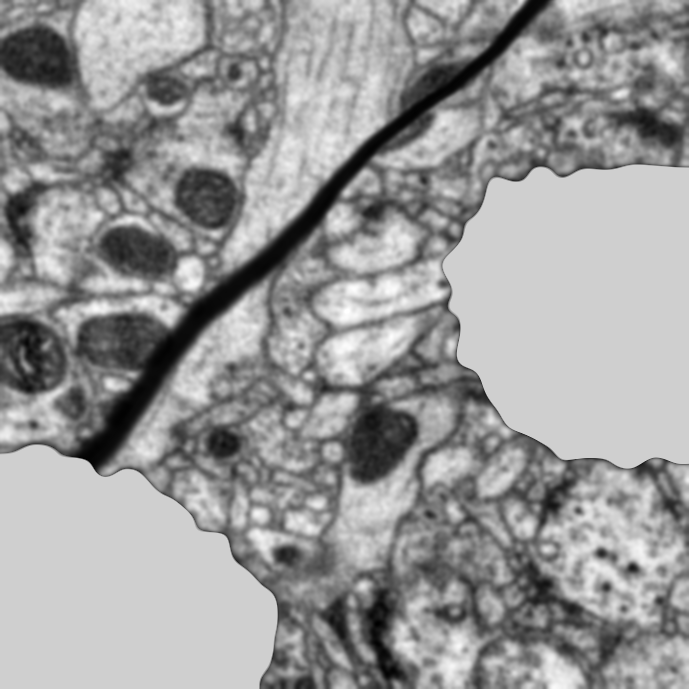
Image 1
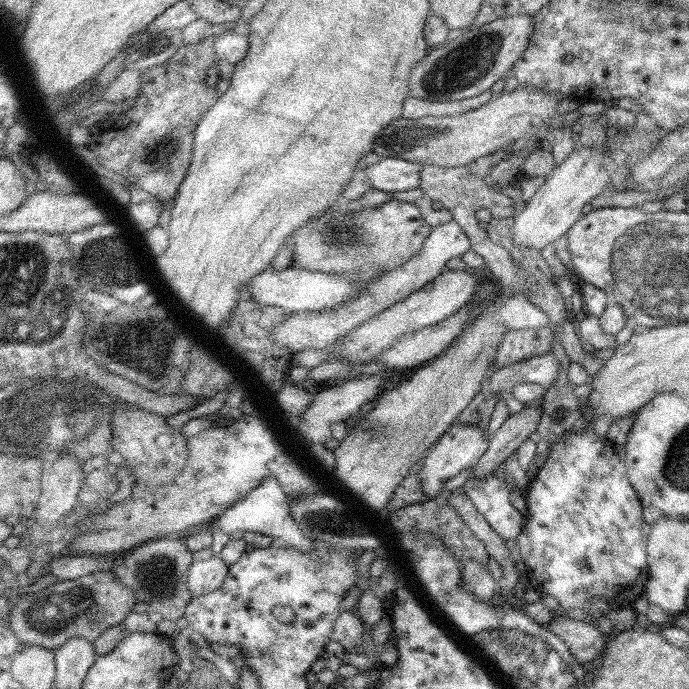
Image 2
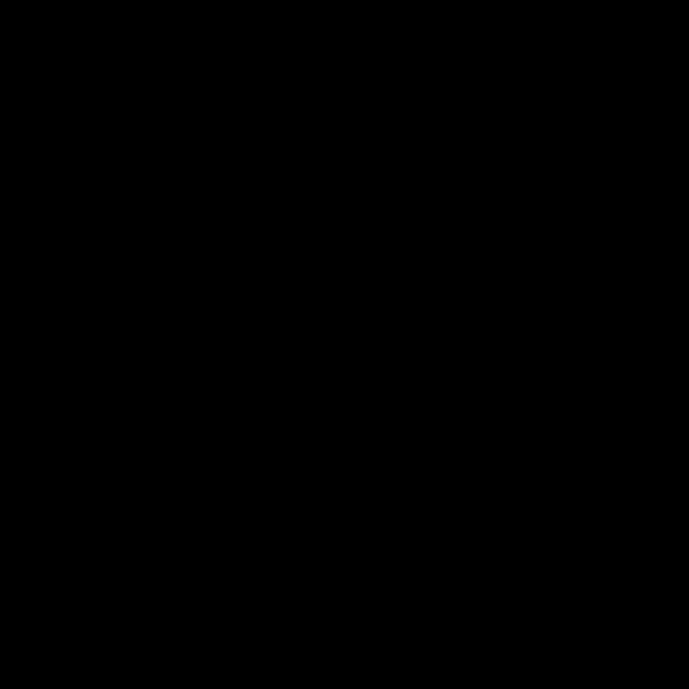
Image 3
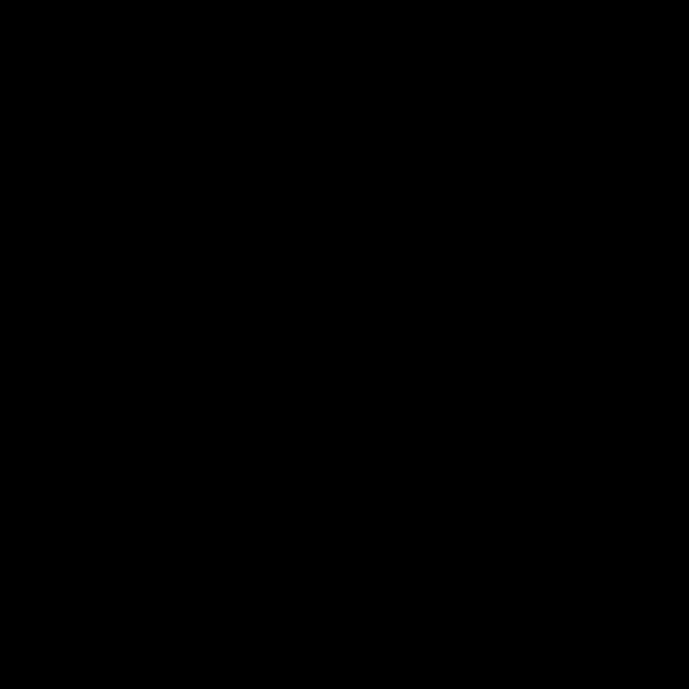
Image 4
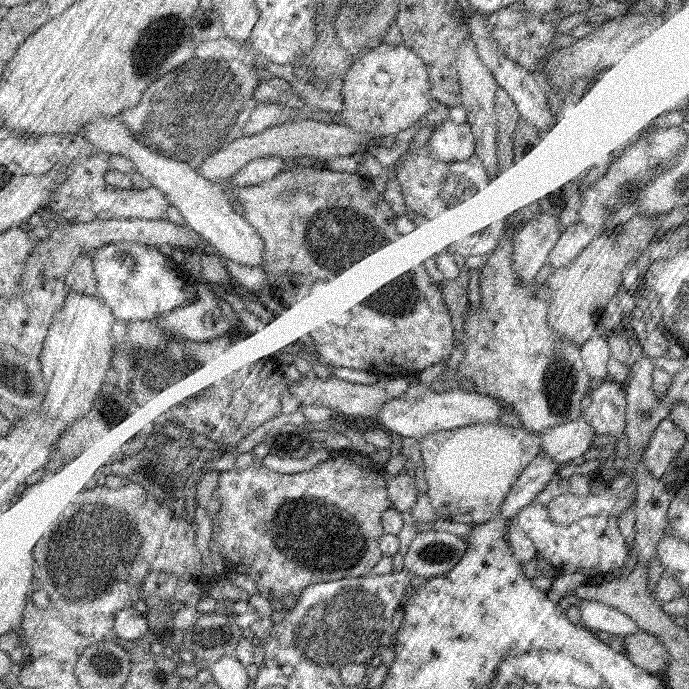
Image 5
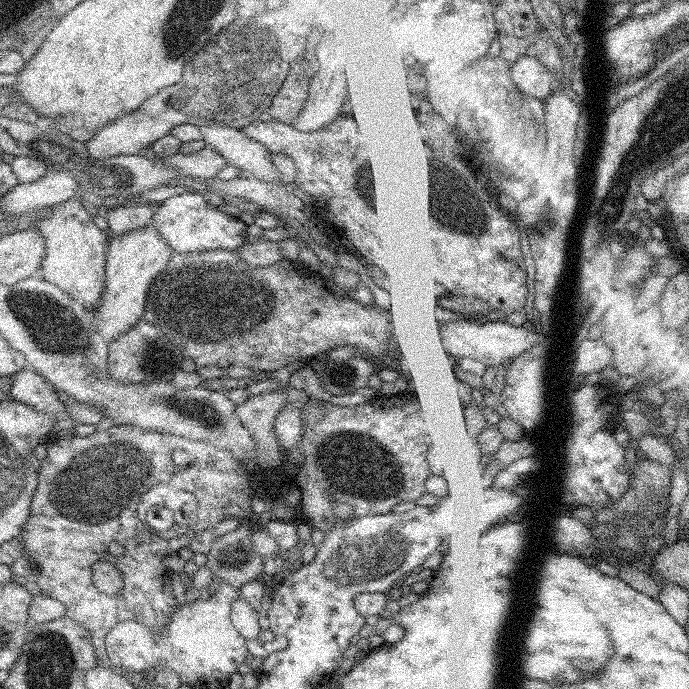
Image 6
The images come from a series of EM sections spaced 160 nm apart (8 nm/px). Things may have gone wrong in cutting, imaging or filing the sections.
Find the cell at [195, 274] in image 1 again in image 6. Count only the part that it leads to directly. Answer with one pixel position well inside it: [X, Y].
[328, 87]

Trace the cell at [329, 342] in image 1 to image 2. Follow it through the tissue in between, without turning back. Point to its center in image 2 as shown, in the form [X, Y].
[451, 290]

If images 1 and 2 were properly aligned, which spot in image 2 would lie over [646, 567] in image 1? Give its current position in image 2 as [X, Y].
[628, 567]

